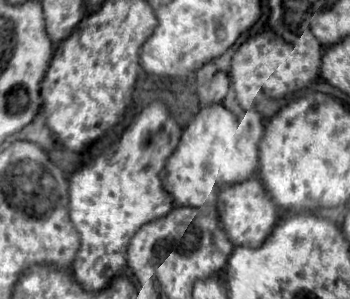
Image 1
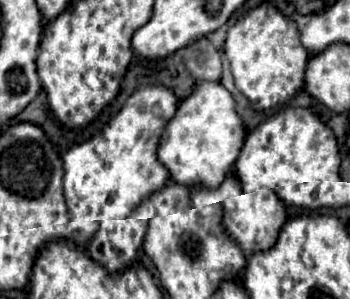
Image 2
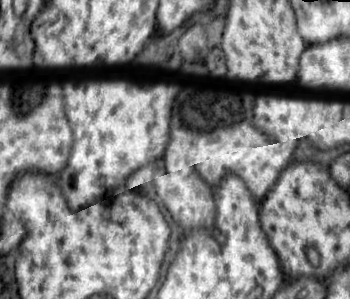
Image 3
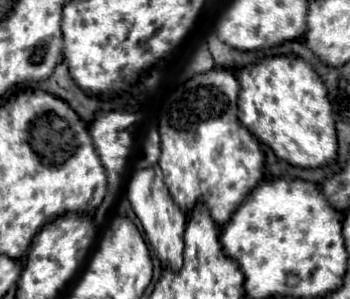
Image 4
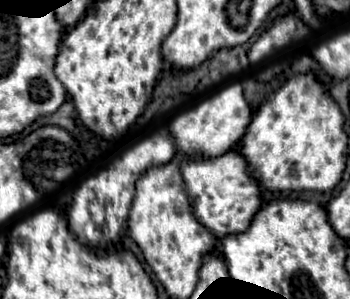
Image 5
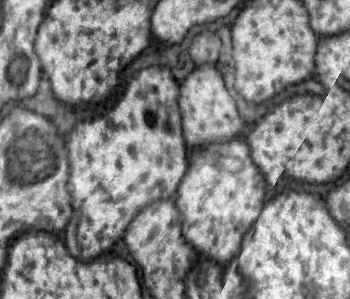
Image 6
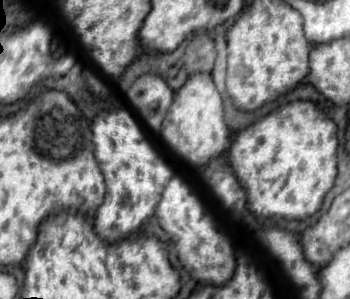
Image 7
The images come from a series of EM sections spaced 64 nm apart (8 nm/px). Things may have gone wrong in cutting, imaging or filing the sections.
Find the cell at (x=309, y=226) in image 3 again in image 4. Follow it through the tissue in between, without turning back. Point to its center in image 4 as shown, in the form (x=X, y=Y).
(x=283, y=231)

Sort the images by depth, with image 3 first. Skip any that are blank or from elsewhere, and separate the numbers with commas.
3, 4, 6, 7, 5, 2, 1

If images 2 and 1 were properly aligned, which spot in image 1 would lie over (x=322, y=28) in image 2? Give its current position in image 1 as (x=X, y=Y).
(x=331, y=15)

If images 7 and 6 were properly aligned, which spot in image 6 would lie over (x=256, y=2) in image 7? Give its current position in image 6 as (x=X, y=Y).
(x=259, y=3)

